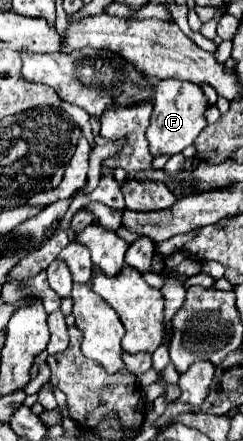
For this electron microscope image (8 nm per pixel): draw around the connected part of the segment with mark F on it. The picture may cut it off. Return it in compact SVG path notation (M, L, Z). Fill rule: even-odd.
M166 78L156 84L156 98L154 98L154 112L150 118L150 126L146 132L146 138L150 142L150 152L154 156L160 154L178 154L186 146L194 142L194 138L202 132L206 126L204 112L208 108L208 100L204 96L204 90L196 84L176 80L176 78Z

